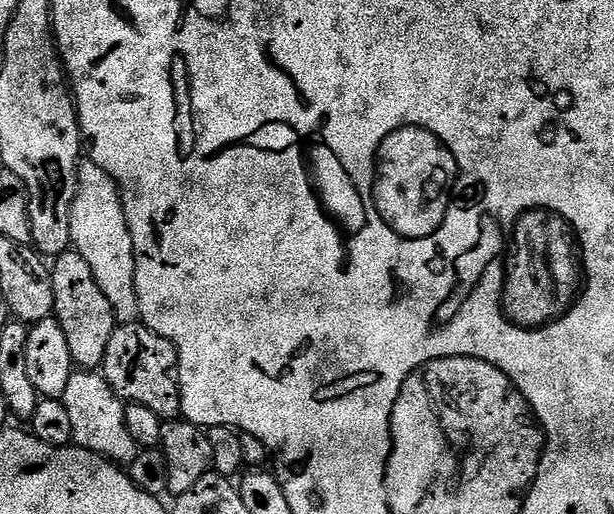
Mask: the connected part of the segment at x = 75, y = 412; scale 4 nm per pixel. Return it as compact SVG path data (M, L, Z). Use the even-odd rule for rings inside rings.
M89 369L72 372L62 400L69 412L76 446L96 452L121 465L130 464L136 458L139 446L129 436L125 425L126 406L100 372Z

